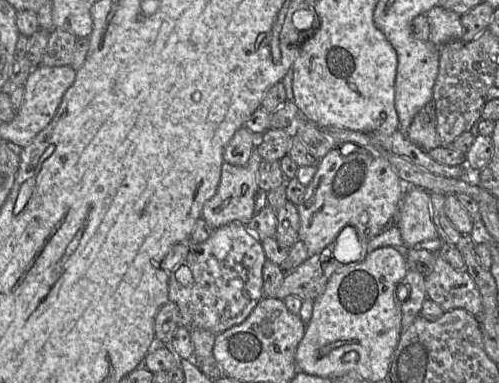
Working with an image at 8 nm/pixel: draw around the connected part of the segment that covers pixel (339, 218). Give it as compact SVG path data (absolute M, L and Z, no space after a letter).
M345 143L330 150L317 162L316 173L311 182L306 186L301 202L297 205L300 217L298 230L299 240L307 249L309 257L322 253L331 247L335 238L346 227L355 229L358 240L361 240L362 254L359 260L363 260L367 254L367 243L377 237L392 223L396 223L396 217L403 195L408 191L409 183L404 183L396 174L389 161L372 147L359 147L355 144Z

